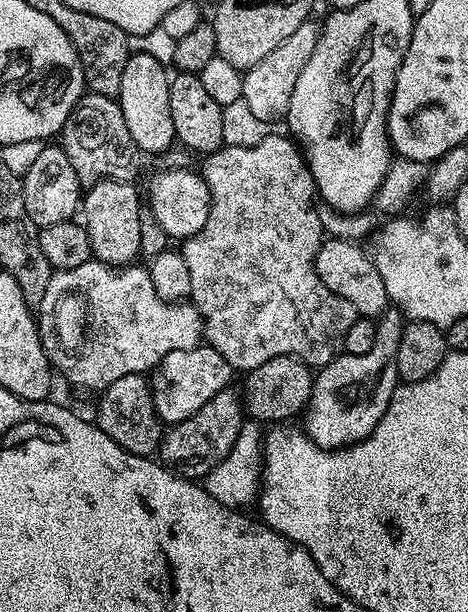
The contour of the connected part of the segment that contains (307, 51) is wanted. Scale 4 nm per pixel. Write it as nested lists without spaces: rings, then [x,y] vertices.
[[[304,21],[290,37],[279,43],[279,47],[275,47],[275,51],[271,51],[271,55],[259,59],[255,67],[244,70],[241,100],[247,103],[247,107],[251,107],[251,115],[255,115],[255,119],[277,123],[287,115],[291,107],[291,91],[295,91],[295,83],[299,75],[303,75],[303,67],[307,67],[307,59],[311,59],[321,34],[318,22],[315,21]]]

